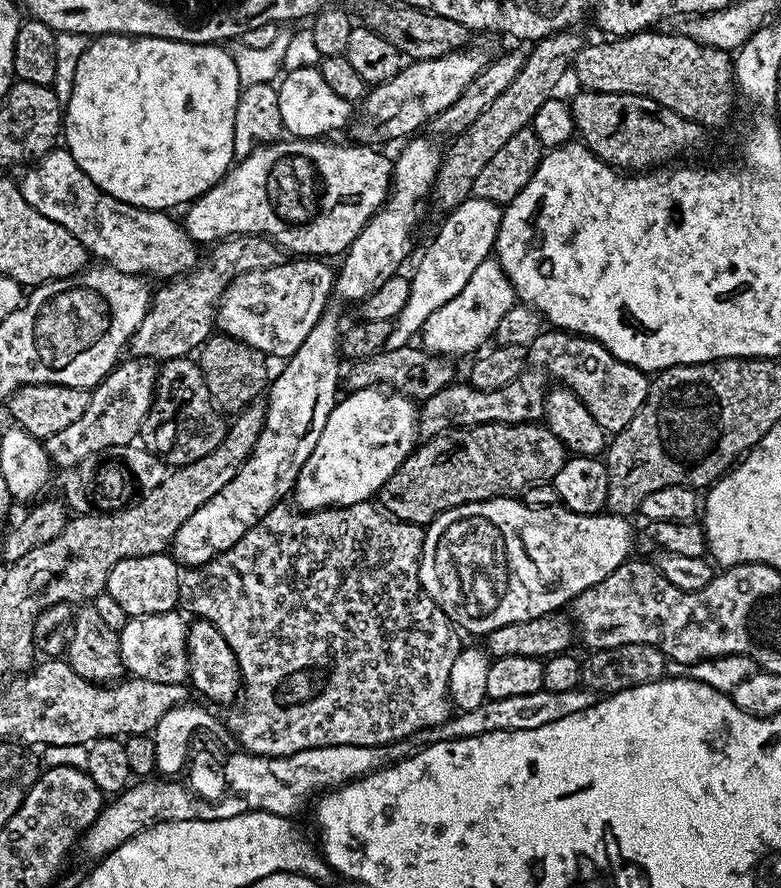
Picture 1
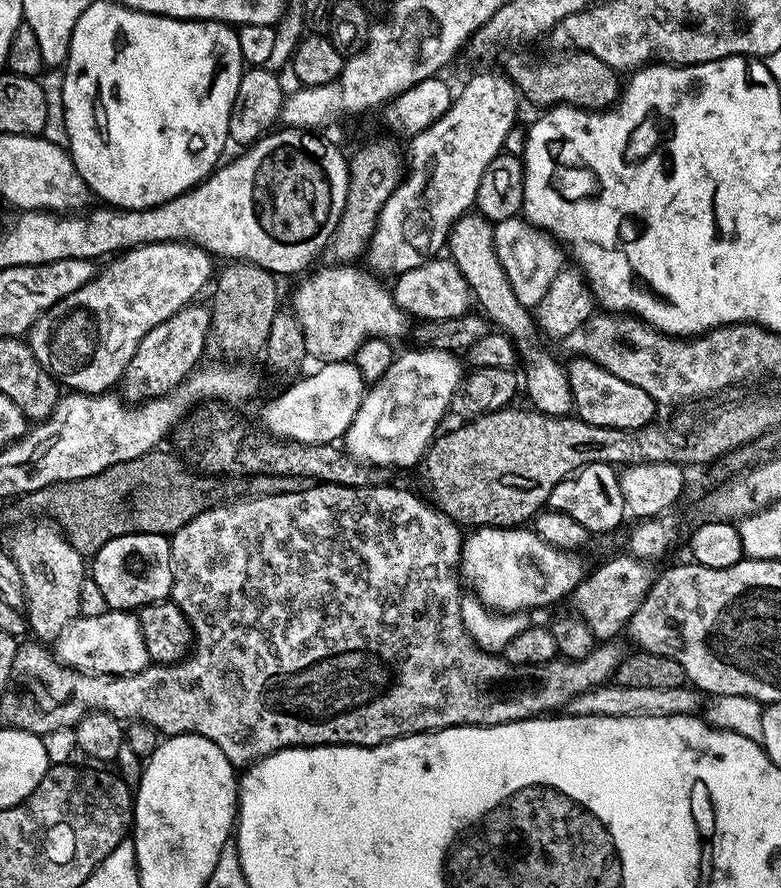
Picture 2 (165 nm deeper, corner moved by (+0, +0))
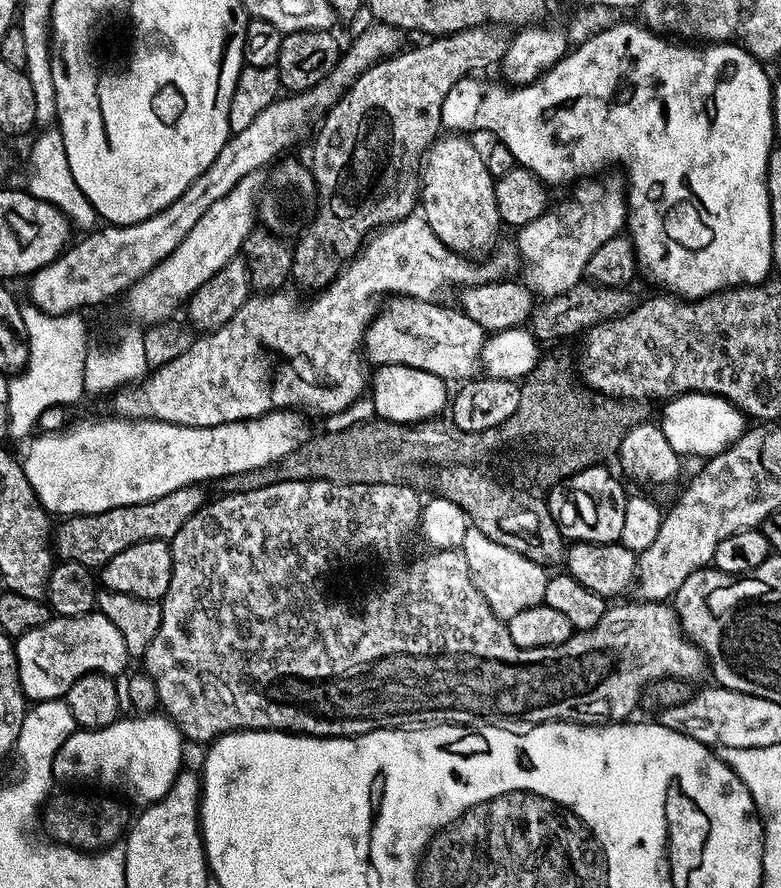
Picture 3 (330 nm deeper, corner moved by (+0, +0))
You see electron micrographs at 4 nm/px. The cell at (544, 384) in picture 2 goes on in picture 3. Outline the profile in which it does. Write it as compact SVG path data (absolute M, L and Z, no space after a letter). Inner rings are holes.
M444 134L432 141L422 160L422 191L418 204L421 209L424 207L424 221L447 248L476 258L479 252L487 253L497 243L496 235L502 229L502 221L494 198L496 182L488 169L485 153L480 153L466 137L464 134Z

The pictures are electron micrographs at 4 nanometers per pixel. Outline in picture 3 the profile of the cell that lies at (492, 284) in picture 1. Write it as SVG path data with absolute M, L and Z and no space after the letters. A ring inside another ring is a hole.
M616 176L588 178L571 189L572 197L557 206L556 212L543 212L534 222L522 226L515 233L515 251L519 259L528 263L522 275L523 283L537 297L557 296L581 283L586 276L586 262L610 238L621 235L628 219L626 184Z

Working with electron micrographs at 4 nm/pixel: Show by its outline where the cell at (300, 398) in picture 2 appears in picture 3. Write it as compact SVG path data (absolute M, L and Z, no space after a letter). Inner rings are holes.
M295 410L268 412L253 420L220 423L214 427L188 427L161 420L111 419L80 420L61 432L37 435L31 441L33 444L22 456L22 463L36 501L45 512L67 518L157 500L186 485L206 484L208 480L216 482L228 475L273 464L307 442L312 435L312 430L303 426L305 417Z

